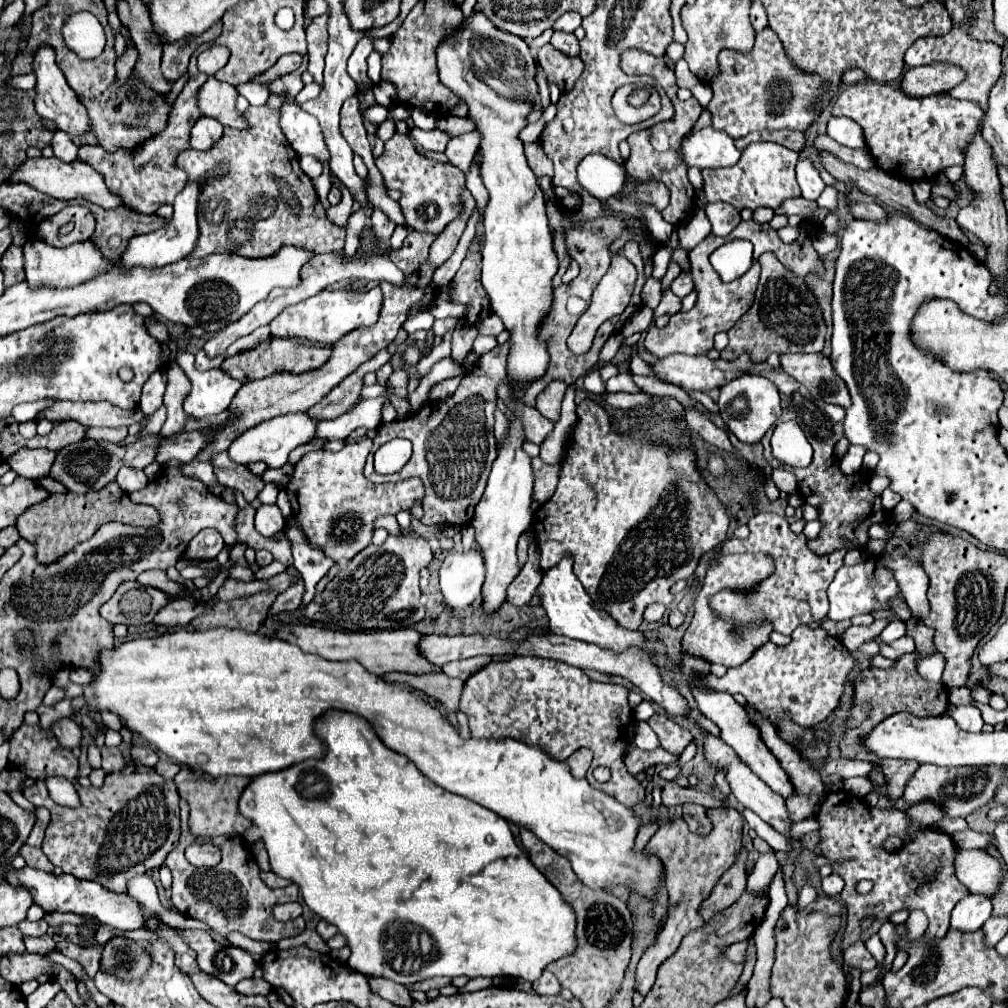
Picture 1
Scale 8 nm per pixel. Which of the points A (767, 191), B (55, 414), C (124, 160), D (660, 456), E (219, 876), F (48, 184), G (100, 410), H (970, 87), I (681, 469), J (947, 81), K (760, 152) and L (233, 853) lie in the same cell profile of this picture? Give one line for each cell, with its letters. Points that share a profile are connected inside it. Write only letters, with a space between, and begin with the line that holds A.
A K
B G
C
D I
E L
F
H
J

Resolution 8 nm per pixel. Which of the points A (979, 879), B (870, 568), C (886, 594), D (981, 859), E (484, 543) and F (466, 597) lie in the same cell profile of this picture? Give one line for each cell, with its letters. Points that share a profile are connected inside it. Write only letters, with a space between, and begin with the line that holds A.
A D
B C
E
F

